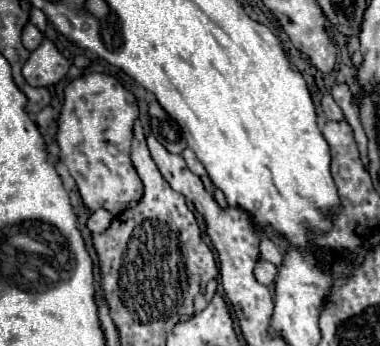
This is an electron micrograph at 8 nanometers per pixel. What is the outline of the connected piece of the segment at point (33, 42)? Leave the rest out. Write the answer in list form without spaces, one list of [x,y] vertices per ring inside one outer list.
[[[27,24],[25,30],[22,32],[22,44],[29,50],[33,52],[41,42],[43,42],[43,34],[39,32],[39,28],[35,24]]]

